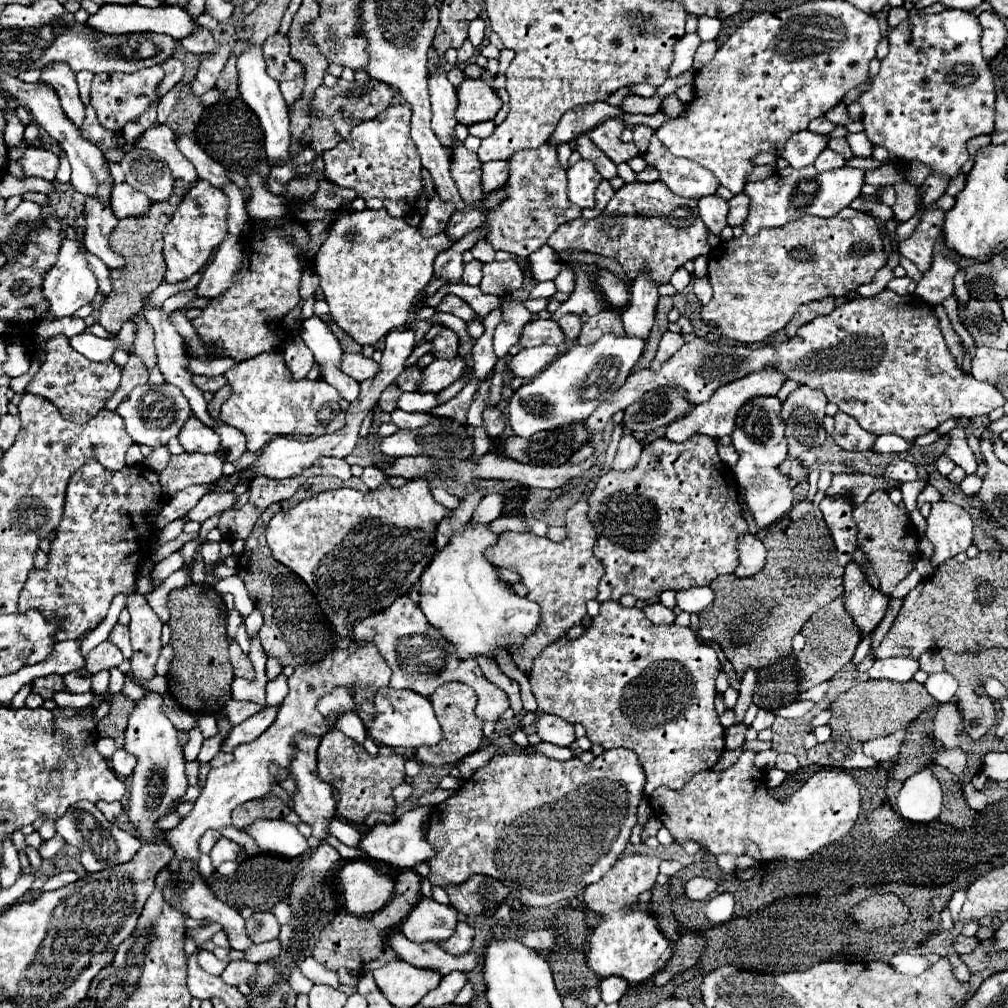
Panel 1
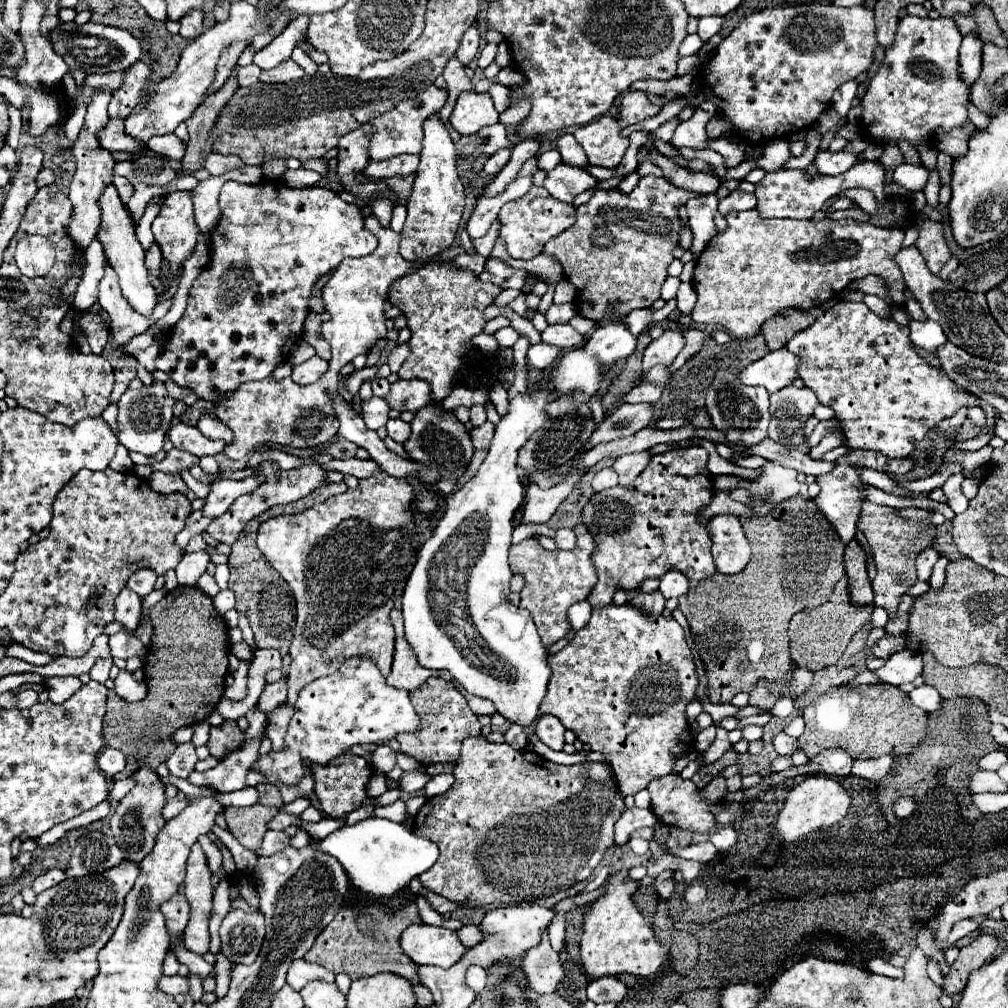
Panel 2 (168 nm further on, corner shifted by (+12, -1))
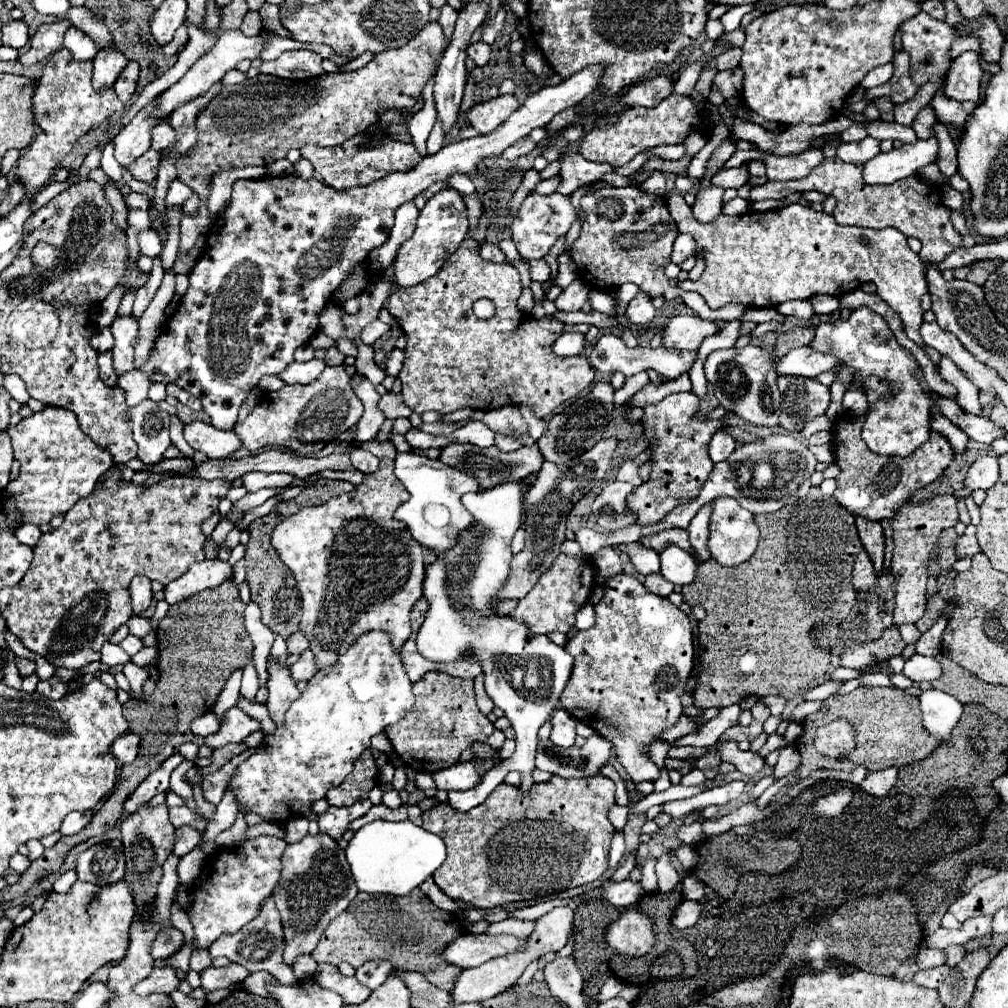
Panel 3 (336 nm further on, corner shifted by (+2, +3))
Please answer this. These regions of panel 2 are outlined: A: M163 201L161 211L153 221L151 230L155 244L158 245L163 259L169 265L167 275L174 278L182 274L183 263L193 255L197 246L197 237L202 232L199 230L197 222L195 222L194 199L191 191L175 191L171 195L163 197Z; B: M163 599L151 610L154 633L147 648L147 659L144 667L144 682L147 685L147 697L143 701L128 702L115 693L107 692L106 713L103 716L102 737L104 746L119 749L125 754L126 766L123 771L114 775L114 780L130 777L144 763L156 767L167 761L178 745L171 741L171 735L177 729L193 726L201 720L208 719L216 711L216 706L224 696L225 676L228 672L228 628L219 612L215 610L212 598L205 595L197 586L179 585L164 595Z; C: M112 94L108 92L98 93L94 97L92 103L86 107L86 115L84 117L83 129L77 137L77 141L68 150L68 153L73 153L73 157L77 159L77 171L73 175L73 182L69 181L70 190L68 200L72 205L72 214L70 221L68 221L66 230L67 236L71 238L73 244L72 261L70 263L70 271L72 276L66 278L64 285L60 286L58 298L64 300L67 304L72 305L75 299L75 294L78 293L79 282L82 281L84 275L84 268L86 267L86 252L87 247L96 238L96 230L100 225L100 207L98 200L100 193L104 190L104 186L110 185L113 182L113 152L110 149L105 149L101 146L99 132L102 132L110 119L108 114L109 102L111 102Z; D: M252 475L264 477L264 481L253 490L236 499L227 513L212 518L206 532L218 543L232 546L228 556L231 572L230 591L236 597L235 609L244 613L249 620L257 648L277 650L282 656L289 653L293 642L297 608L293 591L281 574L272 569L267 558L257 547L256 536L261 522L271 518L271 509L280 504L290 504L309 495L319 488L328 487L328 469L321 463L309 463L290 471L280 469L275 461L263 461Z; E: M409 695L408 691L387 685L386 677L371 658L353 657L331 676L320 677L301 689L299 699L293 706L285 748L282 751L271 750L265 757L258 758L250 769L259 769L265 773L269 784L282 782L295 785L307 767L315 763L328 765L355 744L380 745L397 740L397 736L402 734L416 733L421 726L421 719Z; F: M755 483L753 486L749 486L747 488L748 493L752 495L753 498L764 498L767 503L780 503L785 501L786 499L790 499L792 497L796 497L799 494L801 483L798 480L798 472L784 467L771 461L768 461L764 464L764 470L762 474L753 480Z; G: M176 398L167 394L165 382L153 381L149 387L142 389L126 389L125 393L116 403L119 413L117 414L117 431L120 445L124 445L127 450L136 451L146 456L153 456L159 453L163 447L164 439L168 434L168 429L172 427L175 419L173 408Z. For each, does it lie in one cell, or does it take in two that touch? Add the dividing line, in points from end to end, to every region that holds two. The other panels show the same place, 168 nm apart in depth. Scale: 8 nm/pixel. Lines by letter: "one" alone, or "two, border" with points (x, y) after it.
A: one
B: one
C: one
D: two, border (268, 510), (264, 510), (255, 516), (240, 531), (232, 546)
E: one
F: one
G: one

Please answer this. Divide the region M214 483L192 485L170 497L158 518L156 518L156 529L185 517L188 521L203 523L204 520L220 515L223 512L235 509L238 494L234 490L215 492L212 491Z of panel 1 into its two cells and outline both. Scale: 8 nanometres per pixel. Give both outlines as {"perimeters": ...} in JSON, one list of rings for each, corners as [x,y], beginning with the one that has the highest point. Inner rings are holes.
{"perimeters":[[[[214,483],[192,485],[176,492],[174,497],[168,499],[167,504],[156,518],[156,529],[163,528],[178,518],[186,517],[187,513],[199,503],[199,500],[212,491],[214,485]]],[[[234,490],[224,492],[210,491],[199,500],[199,503],[187,513],[185,518],[188,521],[203,523],[204,520],[216,514],[220,515],[223,512],[235,509],[237,501],[238,494],[235,494]]]]}

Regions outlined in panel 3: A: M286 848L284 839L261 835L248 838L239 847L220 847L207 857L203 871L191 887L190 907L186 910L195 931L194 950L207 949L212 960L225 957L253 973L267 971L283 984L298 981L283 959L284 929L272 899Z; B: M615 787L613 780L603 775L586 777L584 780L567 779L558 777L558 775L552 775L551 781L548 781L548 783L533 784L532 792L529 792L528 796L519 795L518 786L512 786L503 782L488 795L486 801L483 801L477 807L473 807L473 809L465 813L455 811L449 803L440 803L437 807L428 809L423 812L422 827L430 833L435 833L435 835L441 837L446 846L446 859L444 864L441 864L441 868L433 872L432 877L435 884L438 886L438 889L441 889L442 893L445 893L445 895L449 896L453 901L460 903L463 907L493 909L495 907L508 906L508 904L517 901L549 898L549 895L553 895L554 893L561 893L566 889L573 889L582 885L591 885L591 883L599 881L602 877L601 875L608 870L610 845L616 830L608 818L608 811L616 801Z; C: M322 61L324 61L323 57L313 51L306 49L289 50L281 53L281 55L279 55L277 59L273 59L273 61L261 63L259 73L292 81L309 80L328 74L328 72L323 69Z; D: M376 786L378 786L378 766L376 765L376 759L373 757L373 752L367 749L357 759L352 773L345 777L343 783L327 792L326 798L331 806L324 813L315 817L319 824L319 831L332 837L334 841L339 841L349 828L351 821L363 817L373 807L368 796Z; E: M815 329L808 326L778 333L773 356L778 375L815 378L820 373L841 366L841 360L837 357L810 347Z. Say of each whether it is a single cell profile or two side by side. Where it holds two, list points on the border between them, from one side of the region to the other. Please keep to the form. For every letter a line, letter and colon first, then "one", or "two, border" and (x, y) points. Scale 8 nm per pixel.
A: two, border (271, 898), (261, 905), (255, 918), (237, 932), (225, 933), (218, 937), (208, 949)
B: one
C: one
D: two, border (367, 798), (350, 805), (331, 806)
E: two, border (809, 346), (800, 346), (789, 350), (783, 356), (774, 356)

